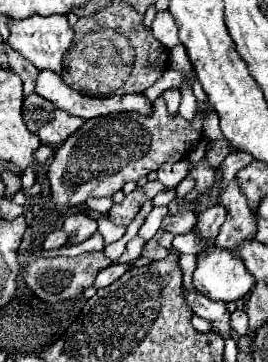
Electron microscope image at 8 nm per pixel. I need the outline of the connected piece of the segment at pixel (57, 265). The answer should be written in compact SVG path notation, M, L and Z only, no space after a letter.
M103 251L85 252L84 254L74 258L55 257L51 259L31 259L21 277L23 283L27 285L27 289L41 301L45 303L59 303L59 301L71 301L77 299L79 295L83 295L85 289L93 287L95 277L99 271L103 271L105 267L111 265L111 259L107 259L103 255Z

